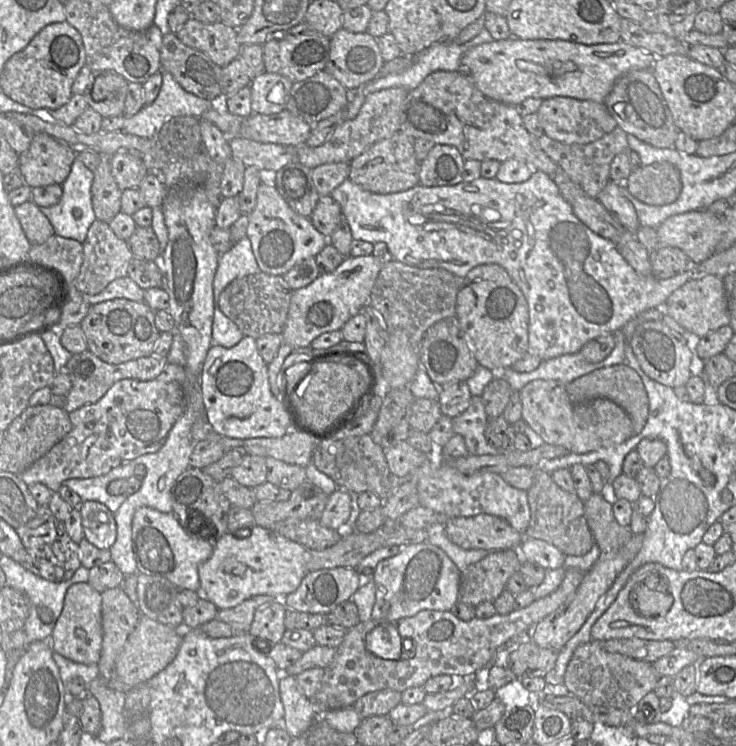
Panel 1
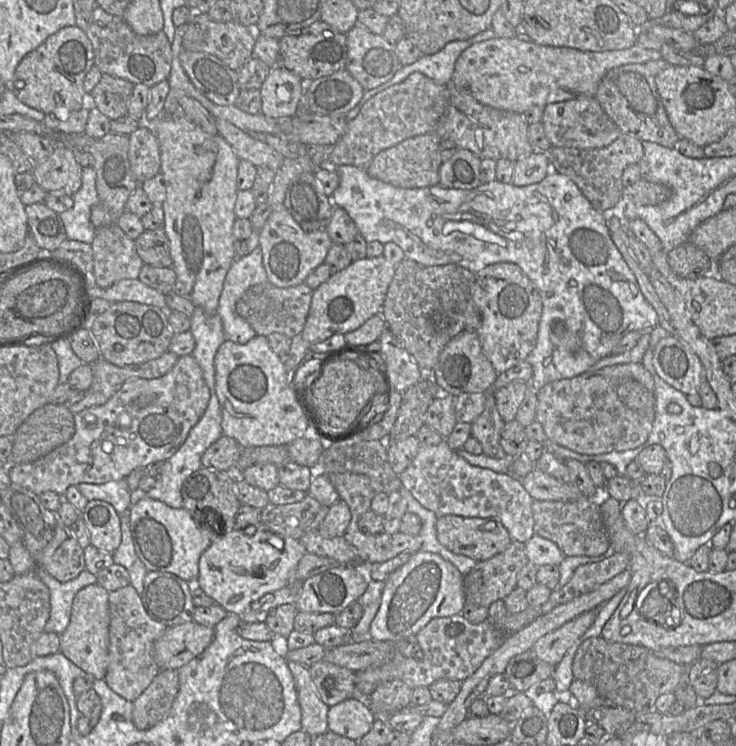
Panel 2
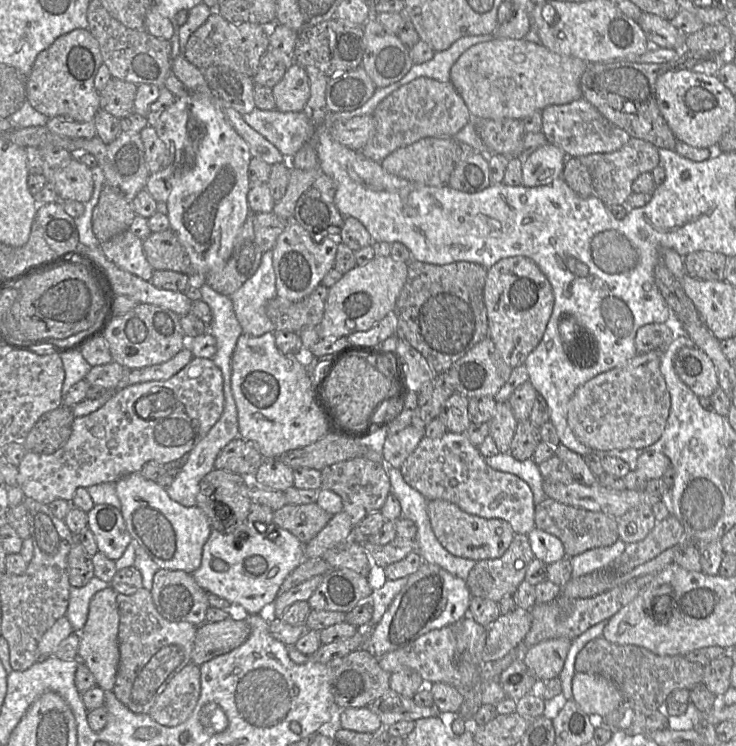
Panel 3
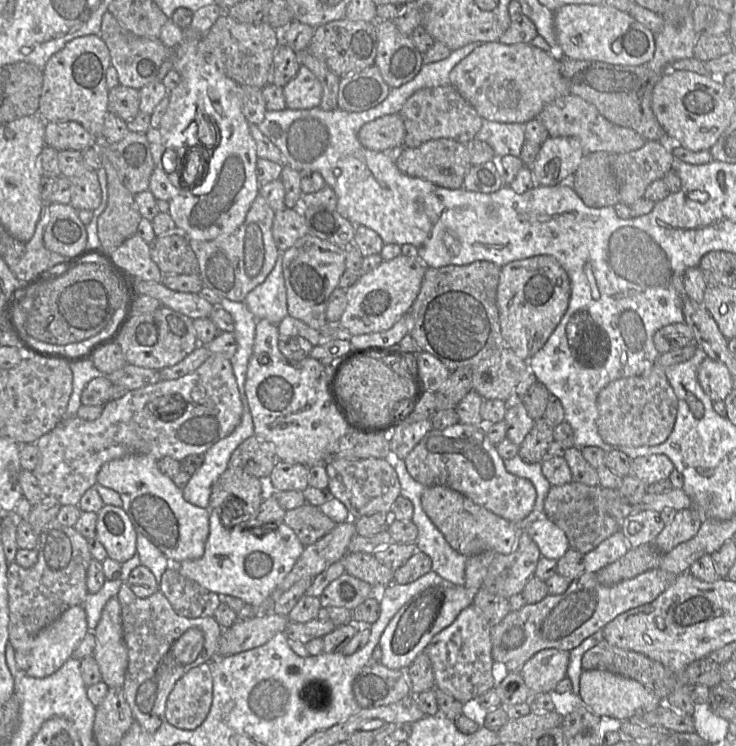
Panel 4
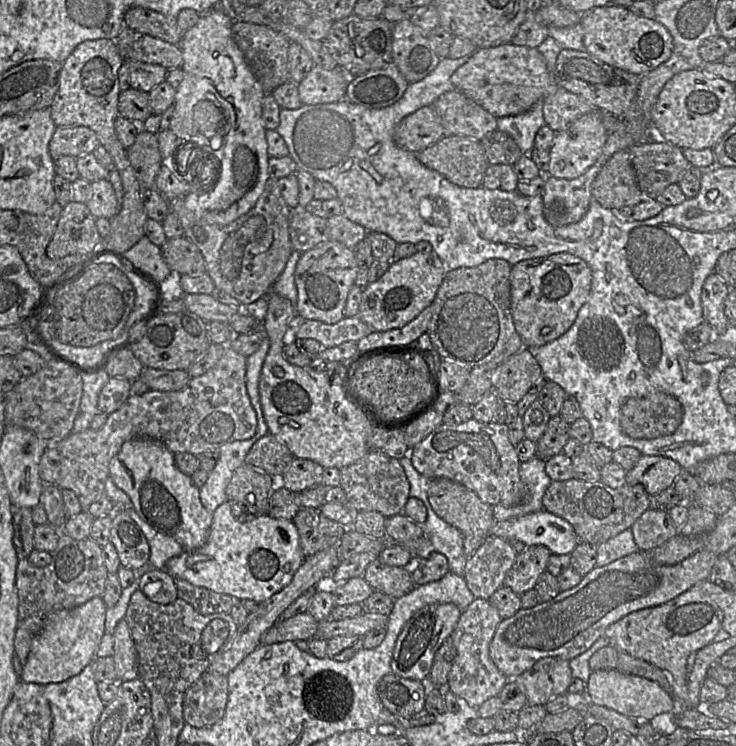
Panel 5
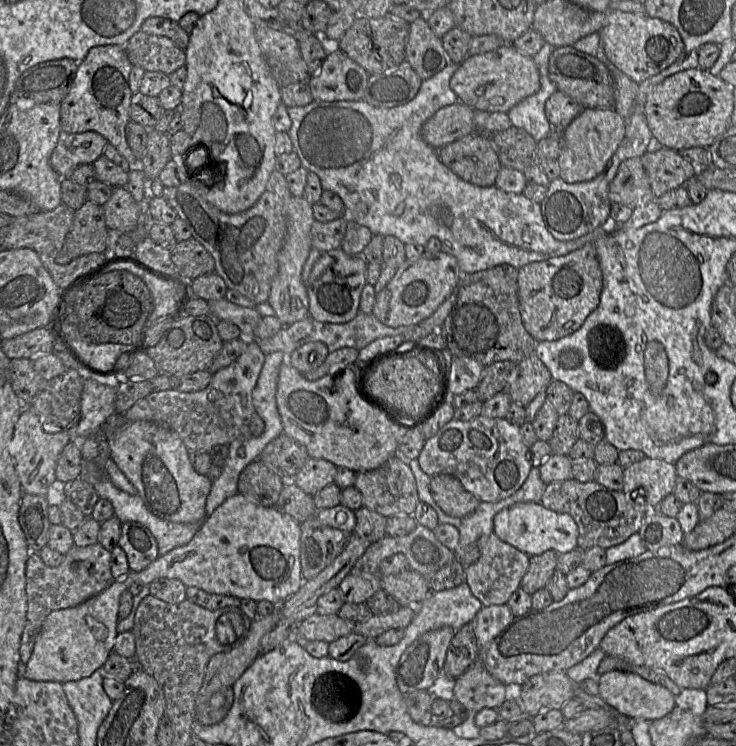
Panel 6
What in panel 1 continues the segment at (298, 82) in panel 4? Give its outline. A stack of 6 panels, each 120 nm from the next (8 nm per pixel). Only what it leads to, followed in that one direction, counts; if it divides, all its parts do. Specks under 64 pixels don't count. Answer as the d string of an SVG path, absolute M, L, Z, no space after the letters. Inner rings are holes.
M263 72L250 85L253 113L276 114L286 109L292 82L282 75Z

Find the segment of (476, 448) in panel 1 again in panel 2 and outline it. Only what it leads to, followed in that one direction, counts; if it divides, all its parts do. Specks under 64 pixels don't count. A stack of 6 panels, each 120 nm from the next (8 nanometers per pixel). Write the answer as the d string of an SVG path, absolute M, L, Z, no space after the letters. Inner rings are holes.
M488 393L483 412L471 423L471 436L481 444L482 454L495 459L501 459L507 455L500 445L500 433L504 424L497 410L494 394Z

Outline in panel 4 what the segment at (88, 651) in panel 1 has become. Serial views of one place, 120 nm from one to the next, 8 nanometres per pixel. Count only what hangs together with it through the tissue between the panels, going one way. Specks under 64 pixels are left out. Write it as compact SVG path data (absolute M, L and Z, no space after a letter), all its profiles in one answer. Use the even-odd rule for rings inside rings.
M117 596L106 602L100 620L92 632L95 637L92 656L99 666L101 681L109 688L122 687L128 666L128 653Z

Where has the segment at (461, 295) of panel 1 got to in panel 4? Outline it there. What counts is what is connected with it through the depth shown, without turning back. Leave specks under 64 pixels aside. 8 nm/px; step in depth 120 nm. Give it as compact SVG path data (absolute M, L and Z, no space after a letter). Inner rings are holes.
M533 256L502 266L497 287L497 306L506 346L519 358L528 361L544 346L560 323L567 311L570 296L570 278L552 256Z

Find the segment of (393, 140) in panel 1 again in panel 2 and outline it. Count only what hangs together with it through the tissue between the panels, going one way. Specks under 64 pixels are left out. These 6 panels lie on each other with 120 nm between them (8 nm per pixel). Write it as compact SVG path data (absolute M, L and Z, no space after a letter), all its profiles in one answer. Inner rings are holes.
M437 133L413 136L379 152L365 167L369 176L401 188L421 188L439 184L442 159L439 145L442 138Z

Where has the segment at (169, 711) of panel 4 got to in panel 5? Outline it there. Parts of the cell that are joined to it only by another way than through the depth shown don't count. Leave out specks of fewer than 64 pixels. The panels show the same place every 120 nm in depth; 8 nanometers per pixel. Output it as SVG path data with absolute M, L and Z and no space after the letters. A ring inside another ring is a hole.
M205 671L184 694L182 713L185 724L195 728L213 725L223 717L227 701L227 677L215 671Z

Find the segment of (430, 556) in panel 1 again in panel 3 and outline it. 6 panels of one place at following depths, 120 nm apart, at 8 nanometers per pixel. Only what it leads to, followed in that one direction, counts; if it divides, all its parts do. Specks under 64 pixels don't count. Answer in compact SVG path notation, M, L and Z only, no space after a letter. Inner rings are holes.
M423 562L415 573L408 576L405 586L373 627L369 638L369 652L379 657L406 647L430 631L451 626L468 615L471 598L465 580L435 564Z

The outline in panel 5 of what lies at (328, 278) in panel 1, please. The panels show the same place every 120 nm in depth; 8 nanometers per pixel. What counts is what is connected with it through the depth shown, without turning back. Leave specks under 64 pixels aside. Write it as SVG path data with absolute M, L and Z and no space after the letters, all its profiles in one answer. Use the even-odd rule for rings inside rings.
M416 252L401 260L391 261L388 270L364 288L356 316L373 331L401 328L432 304L446 272L442 260L435 252Z

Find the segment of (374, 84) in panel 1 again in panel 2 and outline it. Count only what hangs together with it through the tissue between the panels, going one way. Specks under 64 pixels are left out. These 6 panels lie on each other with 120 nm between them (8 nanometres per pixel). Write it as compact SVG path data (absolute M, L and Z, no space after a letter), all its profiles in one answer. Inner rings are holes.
M491 28L486 29L467 40L455 40L448 42L438 52L434 54L422 55L414 63L401 66L390 80L373 89L366 90L356 106L345 115L346 119L350 120L356 118L363 105L371 97L391 87L392 85L403 81L407 76L414 72L422 73L437 84L448 84L453 74L455 62L461 52L474 43L495 37L497 37L497 35Z

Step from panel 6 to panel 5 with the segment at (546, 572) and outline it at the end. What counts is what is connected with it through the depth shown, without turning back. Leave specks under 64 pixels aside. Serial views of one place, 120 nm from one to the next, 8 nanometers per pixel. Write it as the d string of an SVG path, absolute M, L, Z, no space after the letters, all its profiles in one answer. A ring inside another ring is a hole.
M543 545L524 546L507 572L503 586L519 596L534 588L539 576L546 571L551 551Z

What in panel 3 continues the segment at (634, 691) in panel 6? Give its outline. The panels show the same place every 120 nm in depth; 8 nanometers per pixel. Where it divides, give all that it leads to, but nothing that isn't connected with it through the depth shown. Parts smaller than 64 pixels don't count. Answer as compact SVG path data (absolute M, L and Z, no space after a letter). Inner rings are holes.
M575 673L572 678L572 694L573 700L585 713L601 717L624 701L613 682L595 674Z

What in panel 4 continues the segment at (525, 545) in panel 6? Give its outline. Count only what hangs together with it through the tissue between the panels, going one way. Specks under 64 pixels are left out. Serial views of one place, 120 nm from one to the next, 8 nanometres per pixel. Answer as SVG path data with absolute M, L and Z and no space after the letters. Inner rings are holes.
M546 516L533 521L526 531L537 544L541 556L548 559L557 561L570 548L565 533Z

